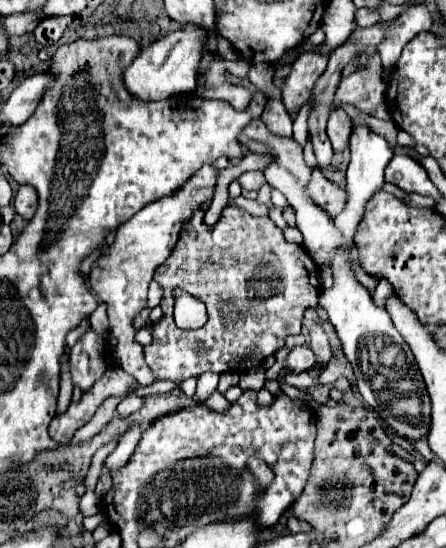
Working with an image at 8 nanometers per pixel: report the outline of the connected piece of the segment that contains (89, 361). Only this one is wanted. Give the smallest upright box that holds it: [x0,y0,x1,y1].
[70,329,108,391]

